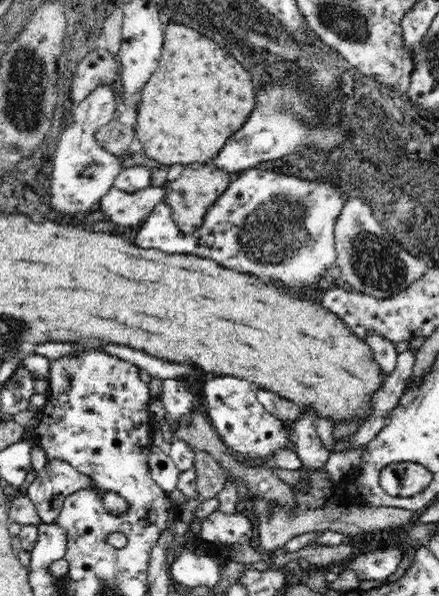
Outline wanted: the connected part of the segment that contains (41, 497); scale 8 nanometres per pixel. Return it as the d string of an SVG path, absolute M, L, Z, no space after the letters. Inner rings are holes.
M62 459L47 461L27 489L27 495L44 523L52 523L62 508L63 499L89 485L86 475Z

